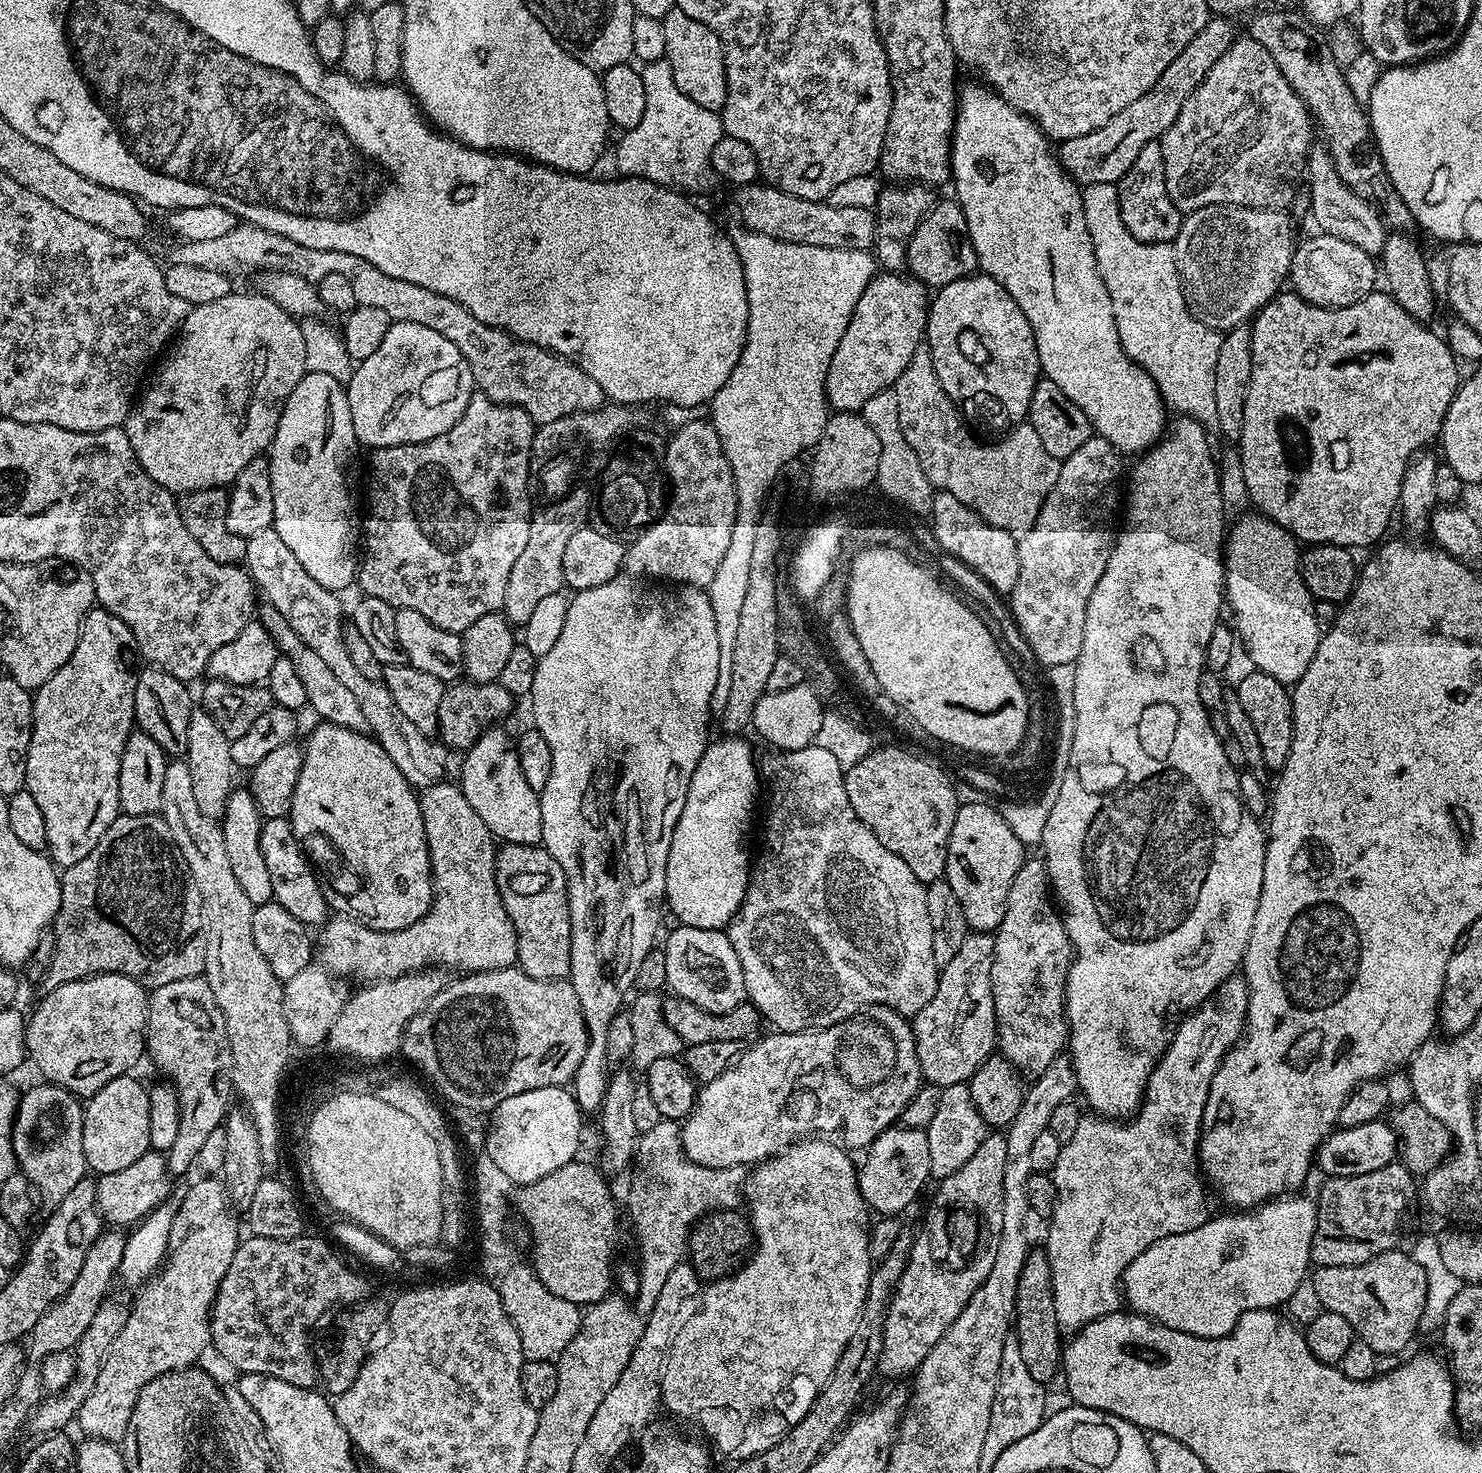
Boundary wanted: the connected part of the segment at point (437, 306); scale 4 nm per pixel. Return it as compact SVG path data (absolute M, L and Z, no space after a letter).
M247 222L237 223L236 228L222 235L222 238L178 244L170 257L173 264L206 266L206 270L220 272L228 270L231 264L237 264L240 268L292 272L311 282L326 278L326 274L342 274L350 278L357 304L378 306L378 310L386 310L394 322L414 322L418 326L427 326L442 334L442 338L454 342L470 366L475 387L496 404L512 404L521 408L537 425L552 422L563 415L605 407L606 397L602 386L594 382L589 372L583 372L579 363L561 358L547 348L539 348L537 344L518 340L503 328L484 324L456 300L434 290L426 290L426 286L402 282L402 278L390 278L354 254L342 250L314 250L282 234L255 228Z

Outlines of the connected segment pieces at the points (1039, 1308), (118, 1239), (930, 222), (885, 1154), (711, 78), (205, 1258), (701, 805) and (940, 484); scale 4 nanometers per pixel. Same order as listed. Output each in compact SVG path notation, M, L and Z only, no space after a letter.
M1033 1247L1018 1278L1016 1291L1016 1318L1014 1337L1021 1346L1022 1359L1035 1382L1051 1385L1056 1372L1061 1371L1062 1364L1062 1329L1058 1322L1058 1310L1054 1308L1054 1290L1052 1289L1052 1267L1048 1261L1047 1251L1043 1247Z
M101 1231L92 1241L70 1287L64 1291L60 1299L48 1307L44 1317L34 1326L34 1330L30 1333L30 1341L32 1340L32 1348L37 1352L37 1357L43 1358L49 1356L51 1352L67 1352L73 1349L86 1330L86 1326L90 1324L90 1318L94 1318L97 1309L105 1301L104 1294L112 1278L115 1279L120 1271L123 1248L128 1240L123 1231L112 1231L116 1232Z
M954 198L940 200L934 204L927 209L928 216L927 212L921 215L920 223L916 225L910 238L906 268L921 284L932 290L939 290L950 282L958 282L958 278L973 275L978 265L976 251L968 237L964 207Z
M893 1126L869 1144L866 1149L868 1160L872 1163L872 1180L881 1184L886 1191L880 1196L880 1208L892 1216L912 1204L912 1195L930 1180L930 1142L923 1128Z
M677 7L671 8L664 15L660 25L666 40L664 55L673 68L674 82L679 90L698 106L713 110L723 109L728 83L724 74L724 47L720 35Z
M219 1179L199 1181L186 1194L170 1230L170 1251L159 1271L139 1289L141 1292L137 1294L132 1309L127 1309L122 1330L105 1354L104 1365L102 1370L98 1370L98 1378L90 1394L86 1394L86 1402L82 1402L78 1424L80 1420L80 1428L84 1434L91 1434L95 1439L104 1440L107 1444L119 1445L129 1433L128 1423L136 1395L144 1389L145 1384L169 1371L170 1367L178 1370L189 1367L189 1364L195 1363L199 1358L200 1351L209 1347L212 1334L212 1303L216 1301L216 1291L220 1288L222 1278L226 1278L226 1270L230 1270L230 1262L234 1262L236 1247L242 1239L242 1233L231 1211L233 1212L233 1209L228 1203L227 1191Z
M725 735L724 740L713 739L709 743L708 749L702 754L698 766L694 770L694 778L690 778L690 790L686 794L686 806L682 806L682 814L676 823L674 838L670 846L670 858L666 862L666 886L664 895L667 907L672 907L672 912L678 918L680 924L694 926L695 928L719 928L727 929L728 925L740 911L744 896L748 892L748 882L750 879L750 856L748 860L748 835L752 832L752 811L756 808L756 756L752 753L752 748L739 735Z
M921 346L917 348L914 358L910 358L910 366L906 366L906 370L902 370L902 374L896 379L894 390L898 394L898 422L902 422L902 434L906 434L906 442L910 442L910 450L914 450L914 454L918 454L918 462L922 466L922 470L926 474L926 478L932 483L933 489L945 492L946 494L954 494L954 498L958 498L958 502L962 502L962 506L966 506L971 512L977 512L986 523L992 524L996 528L1006 530L1011 536L1021 537L1024 533L1029 532L1034 526L1034 522L1038 522L1038 510L1042 510L1042 502L1046 502L1046 494L1050 494L1050 490L1054 490L1054 482L1058 482L1058 474L1060 473L1061 461L1054 458L1054 454L1046 451L1046 446L1042 446L1042 438L1038 438L1038 433L1034 430L1034 426L1030 423L1017 424L1005 431L1001 440L979 440L970 429L964 425L964 420L960 417L957 401L952 400L942 386L942 382L938 382L938 374L932 365L932 356L928 352L927 347Z

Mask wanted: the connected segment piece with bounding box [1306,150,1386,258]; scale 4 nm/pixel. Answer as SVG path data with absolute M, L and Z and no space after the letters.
M1327 150L1309 151L1306 157L1307 164L1308 189L1306 189L1306 195L1310 205L1310 220L1320 227L1317 229L1323 235L1337 236L1346 242L1354 242L1354 246L1358 246L1358 250L1366 250L1366 254L1370 254L1374 258L1379 257L1384 250L1386 235L1386 225L1380 219L1379 214L1365 200L1358 198L1358 194L1354 194L1354 190L1350 190L1350 186L1346 186L1346 182L1342 182L1342 178L1338 178L1338 170Z

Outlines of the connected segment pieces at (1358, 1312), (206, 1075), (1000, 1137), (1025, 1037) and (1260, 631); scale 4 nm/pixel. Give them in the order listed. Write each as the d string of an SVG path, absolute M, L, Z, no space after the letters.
M1407 1251L1377 1252L1374 1258L1354 1266L1320 1268L1316 1296L1323 1307L1342 1314L1353 1329L1381 1357L1400 1352L1420 1332L1420 1319L1427 1302L1427 1274Z
M203 975L194 978L182 978L178 982L166 982L166 986L158 986L147 993L148 1023L146 1025L146 1056L164 1076L169 1076L171 1087L175 1089L177 1102L180 1105L180 1121L178 1134L174 1144L166 1153L166 1163L173 1177L183 1175L194 1156L206 1143L206 1138L215 1127L223 1125L225 1116L230 1111L228 1095L234 1089L230 1079L230 1057L226 1051L224 1034L224 1015L218 1010L210 986Z
M1003 1134L985 1135L982 1146L978 1146L978 1150L974 1150L974 1158L970 1158L970 1162L966 1162L966 1166L962 1166L962 1170L958 1170L954 1174L950 1174L945 1180L939 1181L936 1197L932 1200L932 1205L928 1208L928 1213L924 1216L924 1225L920 1228L920 1233L915 1233L912 1247L908 1249L908 1261L902 1270L902 1278L898 1278L896 1287L892 1289L892 1298L888 1302L888 1311L884 1313L884 1333L882 1334L882 1350L880 1351L880 1362L878 1365L879 1375L884 1376L904 1376L915 1373L920 1363L926 1358L926 1354L930 1354L930 1350L934 1350L934 1346L944 1337L946 1330L950 1330L950 1326L960 1317L962 1310L971 1302L972 1296L986 1282L986 1278L990 1274L990 1270L994 1266L994 1258L998 1258L998 1246L1002 1238L1002 1210L1004 1209L1004 1187L1002 1186L1002 1174L1006 1166L1006 1138Z
M1040 858L1025 859L1022 870L1018 870L1018 875L1010 886L1004 921L994 933L990 966L998 1052L1021 1077L1041 1076L1050 1066L1050 1062L1054 1062L1057 1056L1065 1051L1068 1022L1064 1018L1064 983L1072 957L1072 943L1068 940L1068 931L1064 929L1064 921L1050 891L1048 866Z
M1263 514L1255 515L1242 517L1226 532L1226 555L1223 557L1226 604L1229 609L1232 607L1232 616L1236 619L1234 628L1239 643L1252 659L1251 667L1270 674L1270 678L1278 678L1278 682L1285 686L1291 686L1300 681L1302 674L1306 674L1306 666L1310 666L1320 645L1322 627L1316 617L1317 605L1304 585L1301 545L1282 525L1275 524Z

